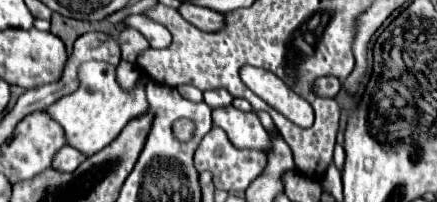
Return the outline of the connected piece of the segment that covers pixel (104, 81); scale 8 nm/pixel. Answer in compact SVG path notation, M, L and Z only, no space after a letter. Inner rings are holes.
M85 62L79 68L81 86L67 98L61 98L59 102L47 108L51 118L63 126L69 140L67 144L75 146L79 152L87 156L93 156L95 152L103 150L103 146L111 144L119 136L119 132L125 128L129 120L149 110L145 88L135 84L133 90L123 90L117 82L115 70L117 66L105 62Z

